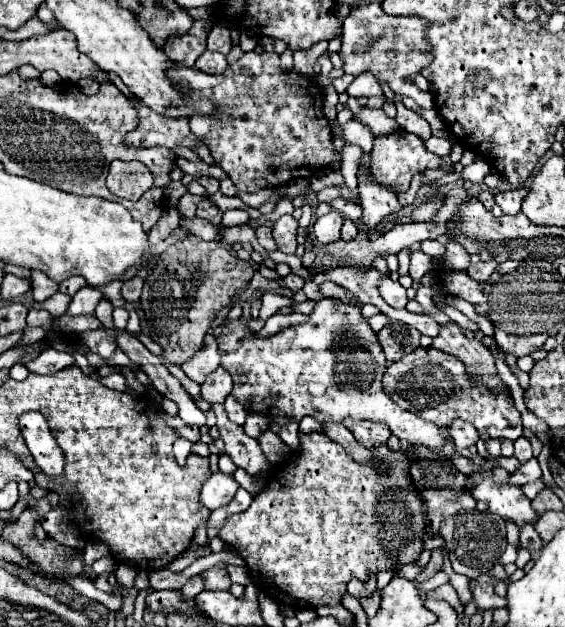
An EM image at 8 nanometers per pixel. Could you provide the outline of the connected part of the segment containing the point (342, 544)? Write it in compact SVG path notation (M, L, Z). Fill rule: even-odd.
M300 432L300 448L268 472L266 486L254 496L250 508L226 520L218 538L246 562L260 592L292 608L336 606L342 604L346 584L352 578L368 582L372 574L376 576L382 570L398 572L406 564L416 564L424 550L422 538L428 528L428 514L410 476L410 458L400 450L390 450L388 444L380 444L370 452L370 462L358 464L324 432Z

